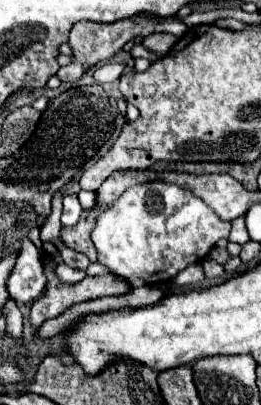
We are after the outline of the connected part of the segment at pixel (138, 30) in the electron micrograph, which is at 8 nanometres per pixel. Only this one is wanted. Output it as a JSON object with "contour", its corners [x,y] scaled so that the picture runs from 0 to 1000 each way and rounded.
{"contour":[[[506,40],[483,49],[452,49],[429,59],[383,59],[383,54],[291,54],[276,79],[268,79],[268,99],[261,114],[276,119],[276,153],[253,163],[230,163],[222,173],[222,193],[238,202],[284,202],[299,198],[337,168],[383,163],[414,148],[429,148],[490,99],[513,99],[521,89],[567,89],[582,79],[644,79],[667,89],[697,89],[713,79],[713,59],[697,59],[682,44],[598,44],[598,49],[552,49],[536,40]]]}

